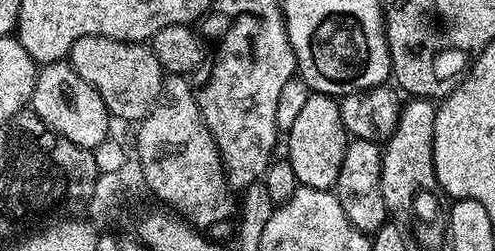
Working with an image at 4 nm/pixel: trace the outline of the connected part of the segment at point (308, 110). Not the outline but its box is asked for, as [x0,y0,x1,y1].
[286,93,350,190]

